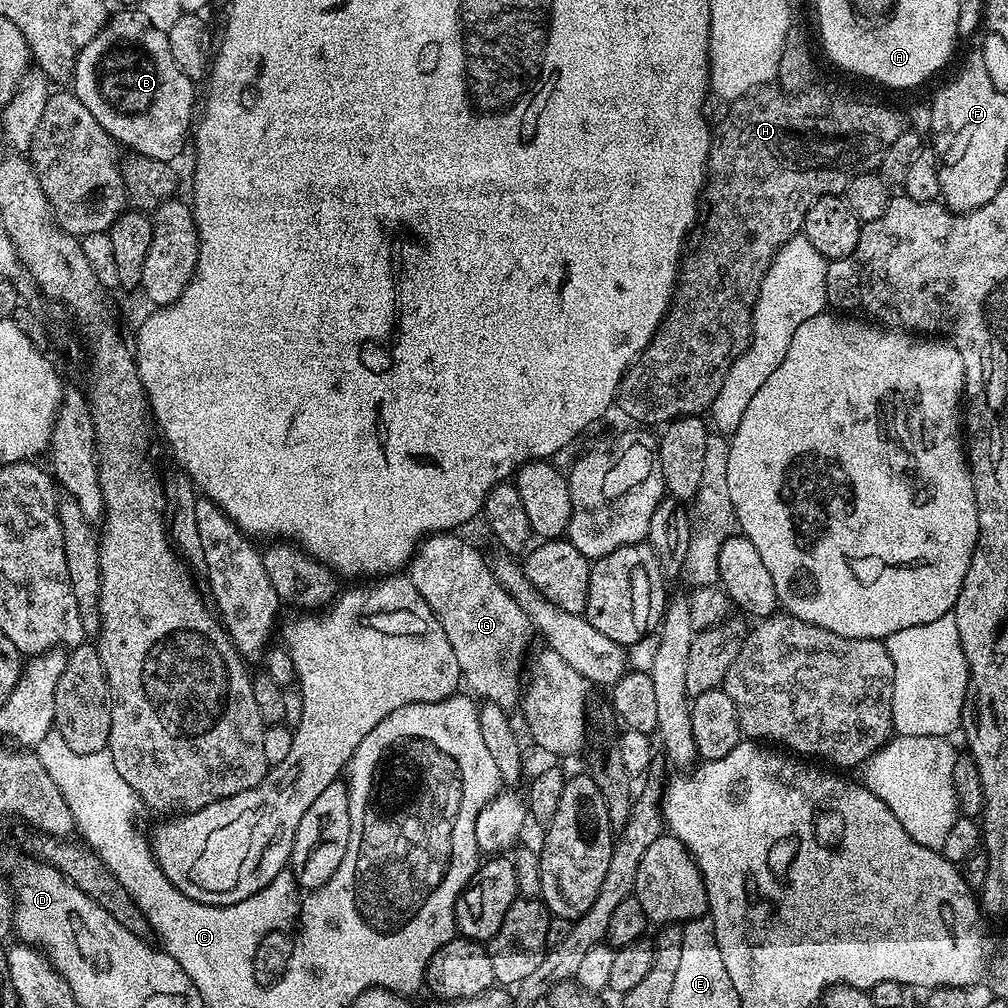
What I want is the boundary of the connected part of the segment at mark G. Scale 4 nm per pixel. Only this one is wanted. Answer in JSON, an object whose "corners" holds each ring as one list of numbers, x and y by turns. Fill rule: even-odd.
{"corners":[[437,534,429,536,416,549,416,555,410,561,406,575,446,630,446,638,450,646,454,646,454,658,458,658,463,683,469,684,473,688,471,691,481,701,496,704,505,710,512,710,515,704,517,707,522,696,520,663,524,660,528,639,534,636,534,629,522,606,518,606,518,602,514,602,514,598,510,598,508,591,498,582,493,565,487,564,480,557,479,550,474,545,467,544,460,534]]}

